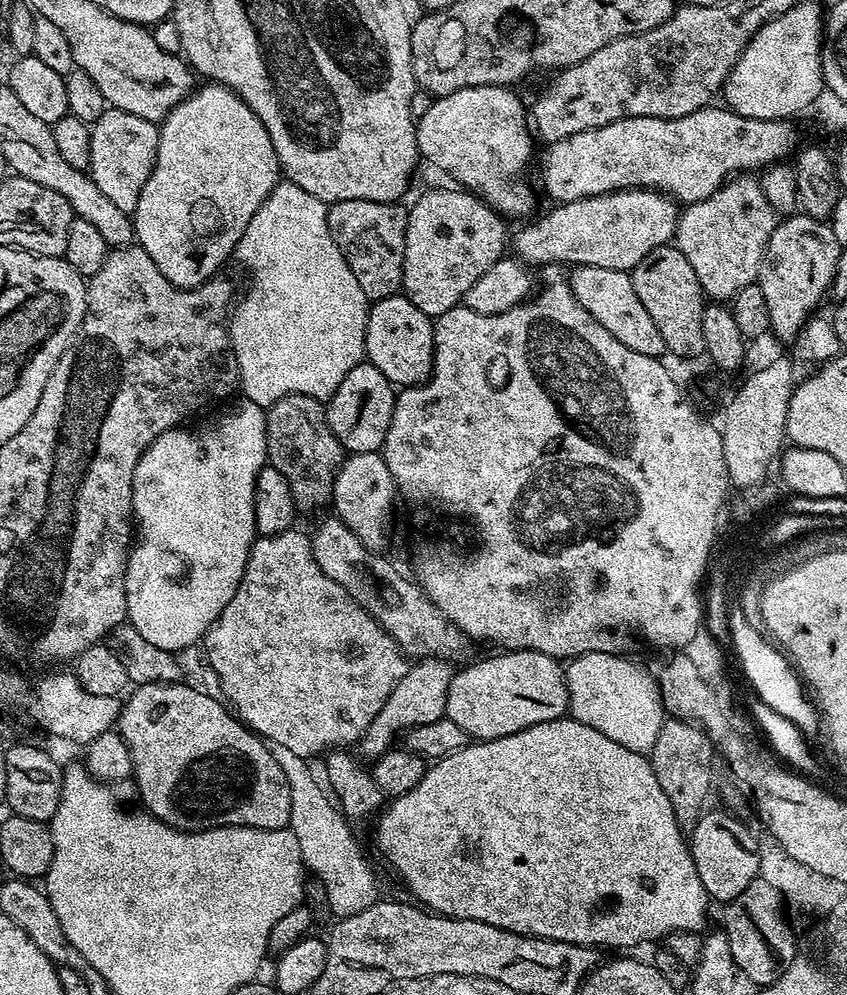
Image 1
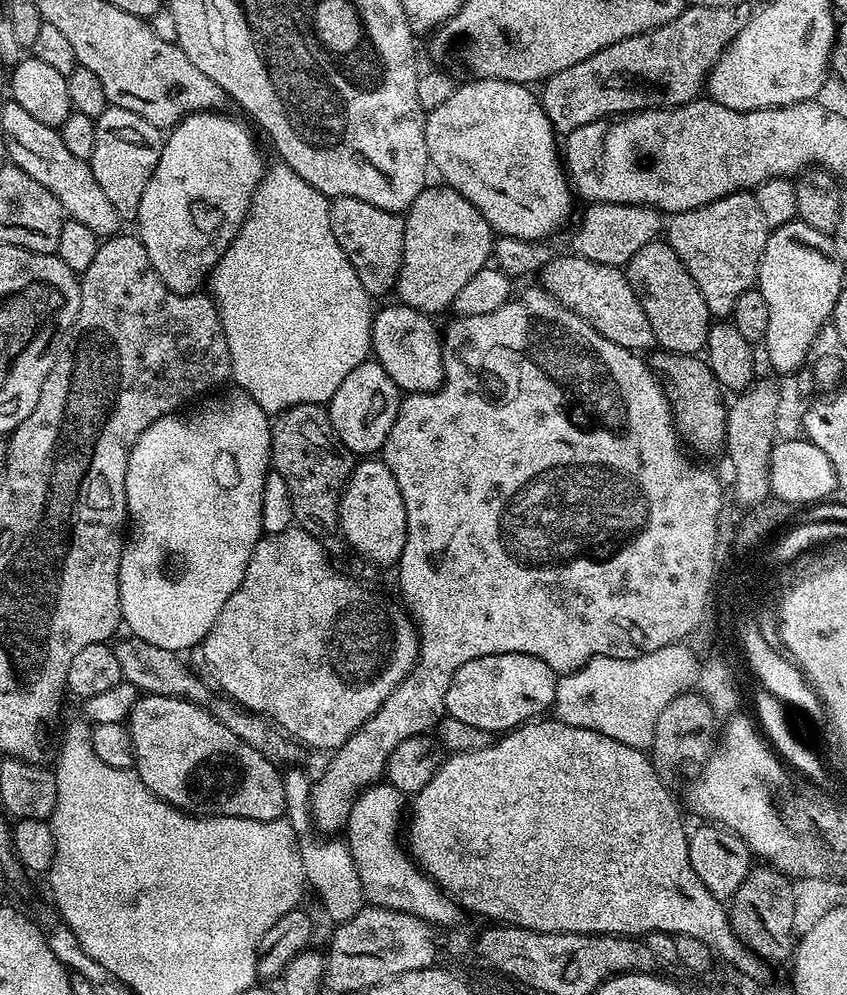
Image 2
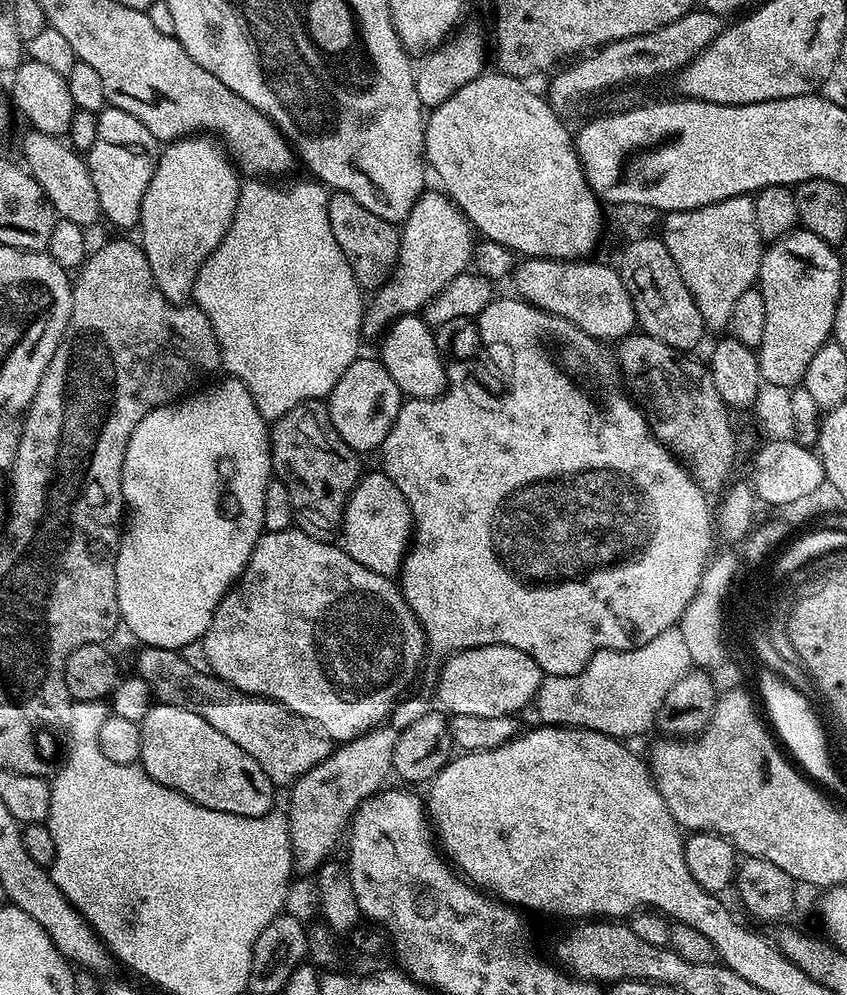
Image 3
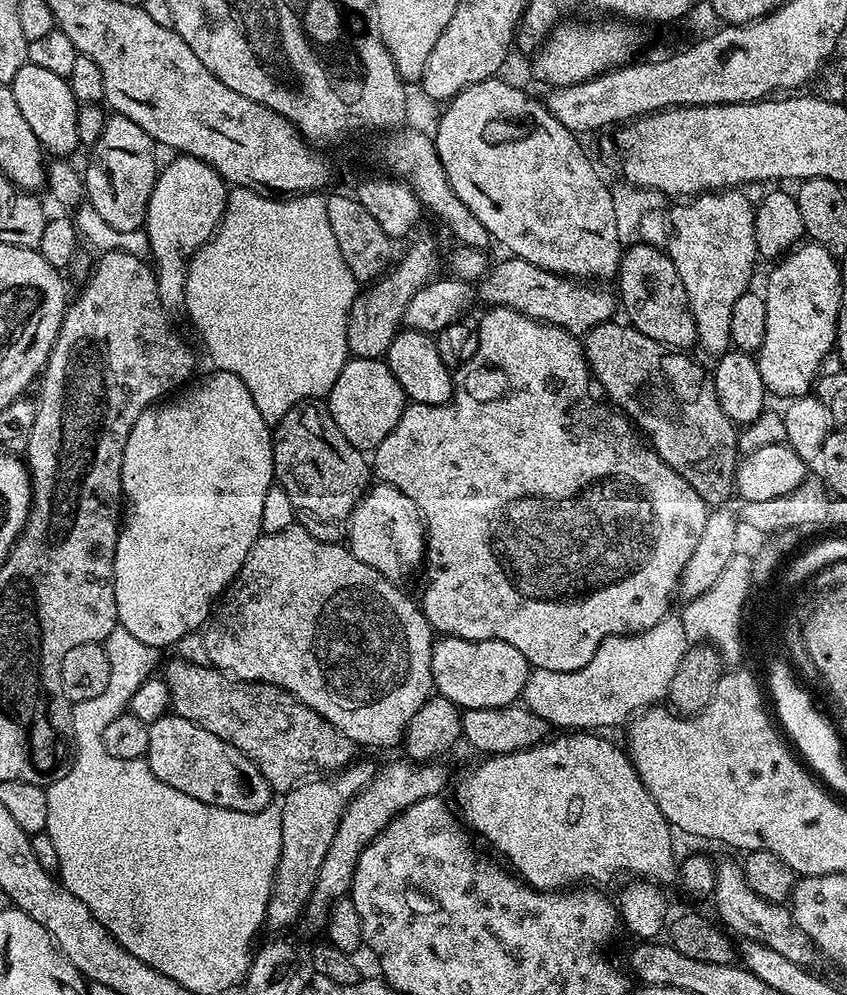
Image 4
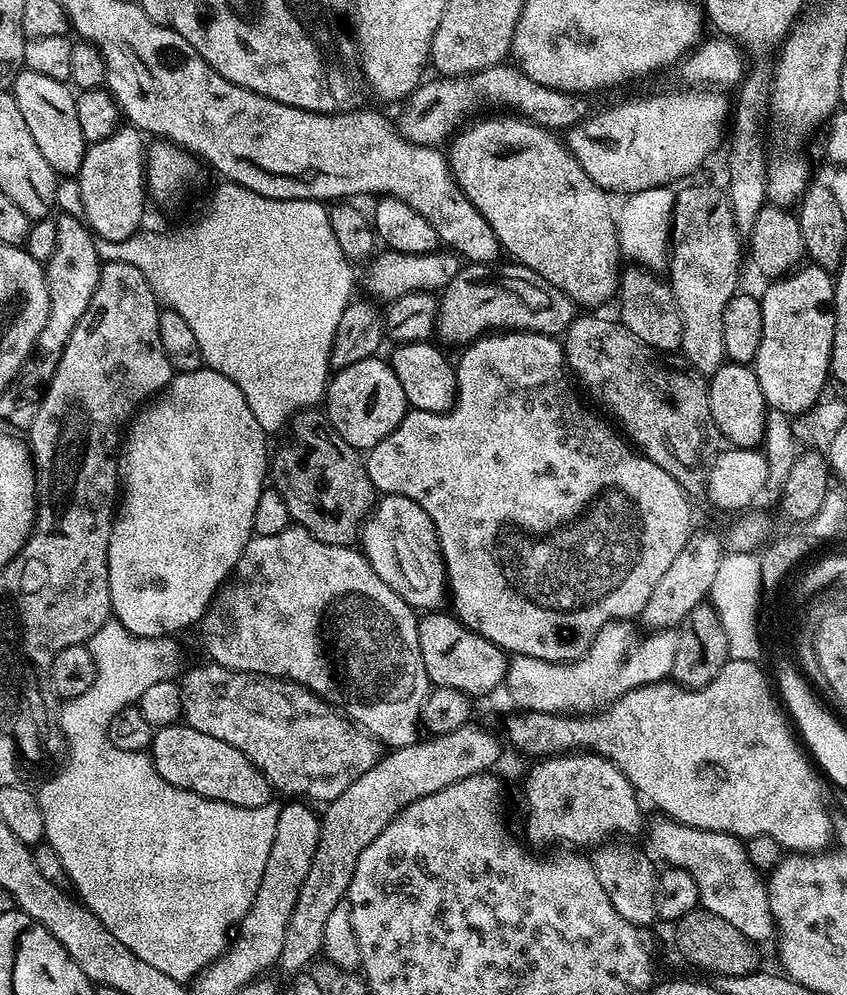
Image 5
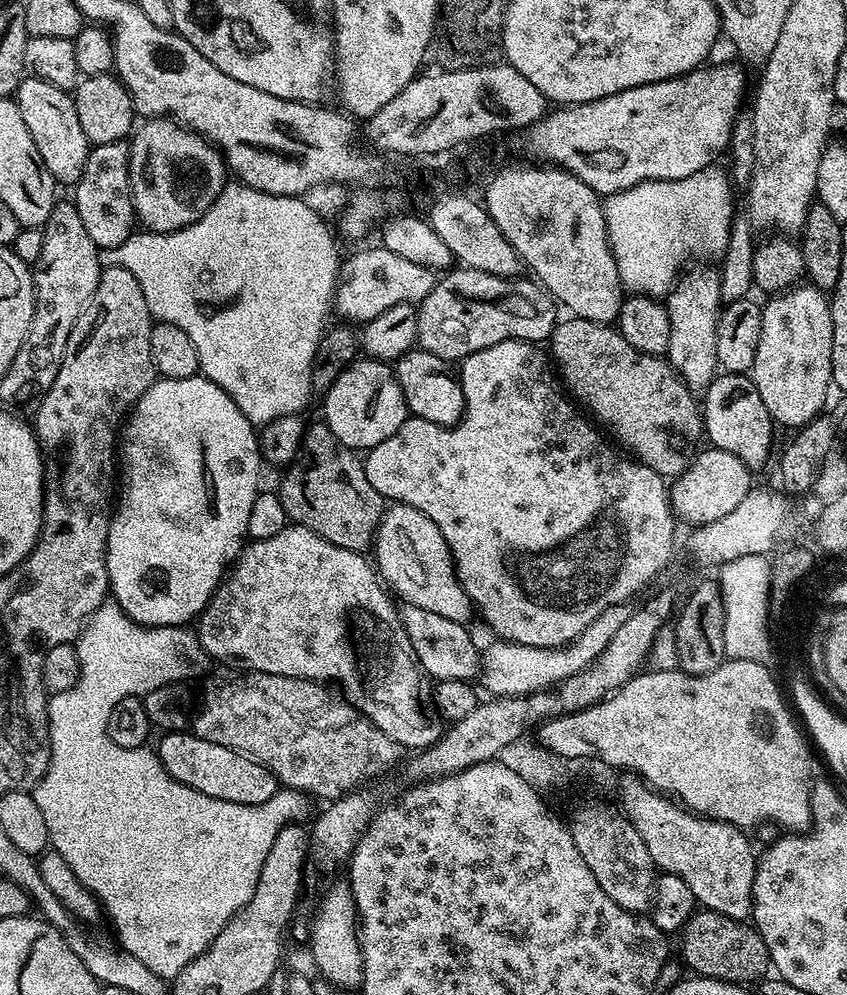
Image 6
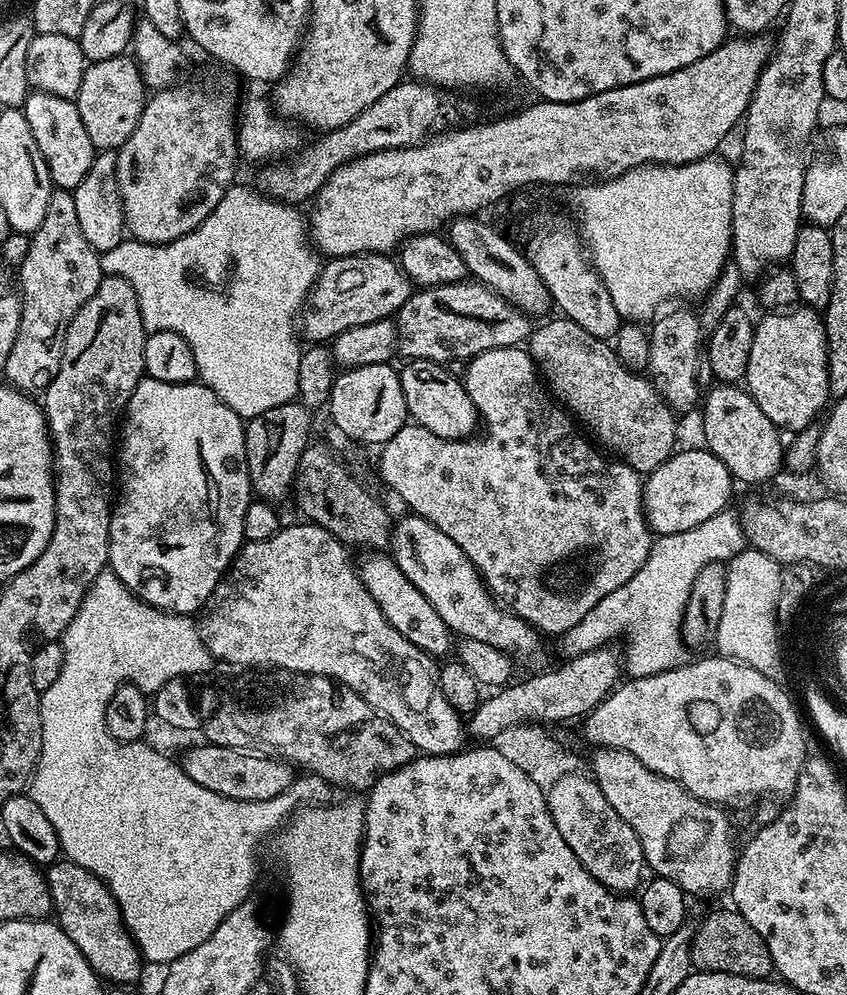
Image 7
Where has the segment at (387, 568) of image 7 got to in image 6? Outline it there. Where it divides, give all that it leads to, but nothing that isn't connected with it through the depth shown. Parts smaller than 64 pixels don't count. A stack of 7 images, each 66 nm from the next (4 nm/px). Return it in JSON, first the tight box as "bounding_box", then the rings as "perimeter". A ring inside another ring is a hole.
{"bounding_box":[398,603,482,681],"perimeter":[[[405,603],[398,612],[399,619],[404,619],[402,631],[420,667],[425,673],[433,676],[433,681],[477,679],[482,667],[481,649],[476,649],[472,636],[467,632],[465,625],[460,622],[450,622],[450,618],[442,618],[442,614],[430,614],[430,610],[422,610],[418,606]]]}

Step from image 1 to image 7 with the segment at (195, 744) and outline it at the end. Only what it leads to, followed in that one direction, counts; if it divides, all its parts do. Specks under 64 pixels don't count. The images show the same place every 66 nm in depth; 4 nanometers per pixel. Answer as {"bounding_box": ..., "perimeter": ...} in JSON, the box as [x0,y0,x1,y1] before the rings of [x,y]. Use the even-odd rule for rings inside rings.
{"bounding_box":[182,743,293,800],"perimeter":[[[199,743],[185,750],[182,767],[186,774],[190,774],[190,778],[194,778],[194,782],[198,782],[198,786],[206,786],[206,790],[214,790],[214,794],[239,800],[261,800],[282,794],[292,784],[293,765],[279,758],[242,752],[239,748]]]}

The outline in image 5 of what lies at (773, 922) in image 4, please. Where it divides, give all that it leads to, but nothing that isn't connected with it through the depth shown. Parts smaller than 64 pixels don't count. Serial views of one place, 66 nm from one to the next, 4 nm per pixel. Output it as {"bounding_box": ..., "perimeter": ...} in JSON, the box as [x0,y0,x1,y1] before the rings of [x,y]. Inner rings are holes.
{"bounding_box":[651,819,776,942],"perimeter":[[[656,819],[660,820],[652,824],[651,851],[657,857],[660,855],[665,860],[665,865],[691,873],[698,882],[699,907],[705,908],[710,914],[718,914],[718,918],[723,918],[730,922],[730,926],[742,930],[742,934],[746,934],[746,938],[753,942],[773,939],[776,936],[776,923],[770,910],[768,889],[761,873],[748,857],[745,841],[725,832],[698,830],[676,820]]]}

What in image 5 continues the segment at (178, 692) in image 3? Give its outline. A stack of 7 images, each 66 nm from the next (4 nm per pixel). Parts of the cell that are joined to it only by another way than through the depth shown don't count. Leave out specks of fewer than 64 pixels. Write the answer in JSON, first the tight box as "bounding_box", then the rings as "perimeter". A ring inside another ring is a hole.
{"bounding_box":[178,662,381,801],"perimeter":[[[204,662],[201,668],[192,668],[187,672],[188,669],[178,680],[183,723],[246,754],[246,758],[250,758],[250,762],[267,778],[269,785],[277,793],[285,792],[288,798],[332,801],[381,760],[380,741],[372,739],[364,729],[357,728],[321,696],[316,696],[293,680],[263,676],[257,672],[232,672],[211,662]]]}

